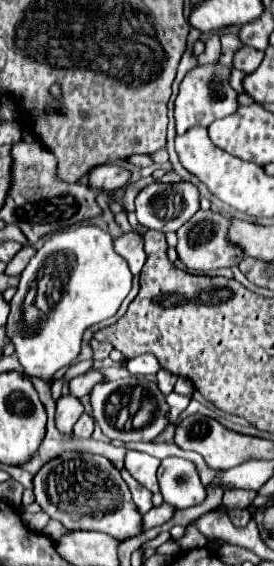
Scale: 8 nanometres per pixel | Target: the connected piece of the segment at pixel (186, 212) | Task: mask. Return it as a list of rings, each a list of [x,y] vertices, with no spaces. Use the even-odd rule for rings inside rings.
[[[153,182],[137,196],[137,218],[145,228],[177,232],[199,210],[199,190],[189,182]],[[171,208],[171,216],[169,216]]]

